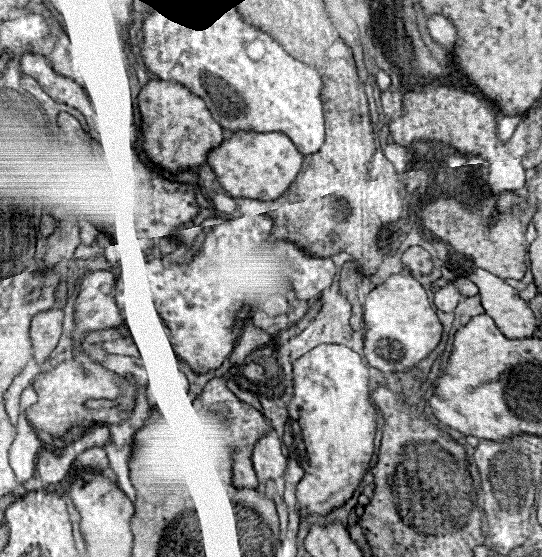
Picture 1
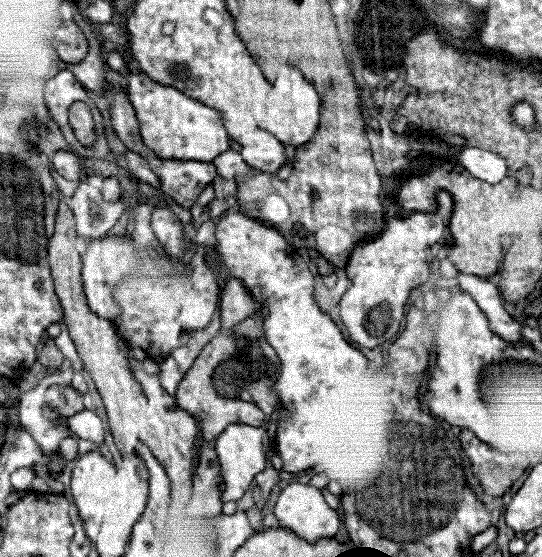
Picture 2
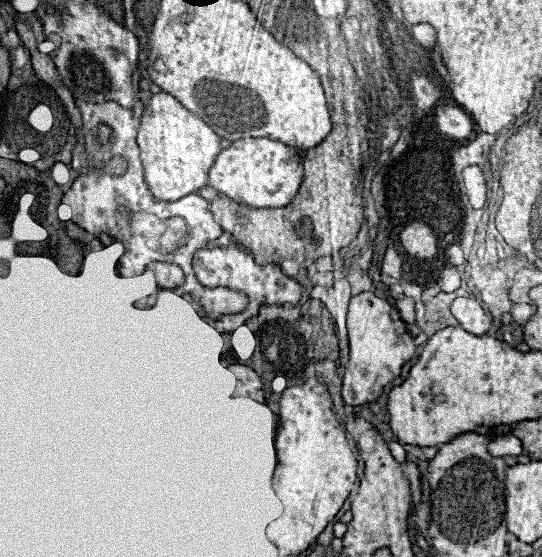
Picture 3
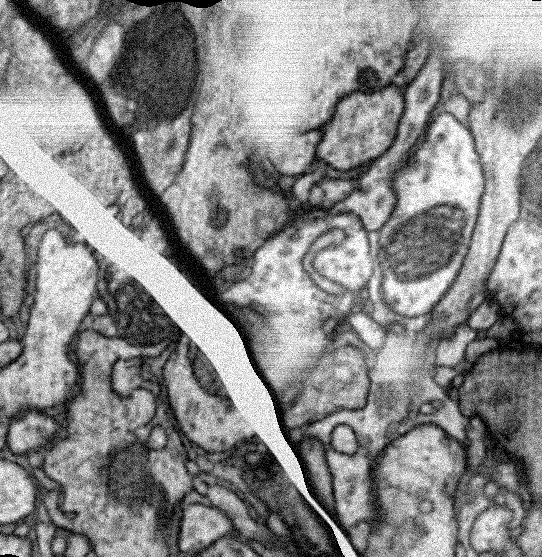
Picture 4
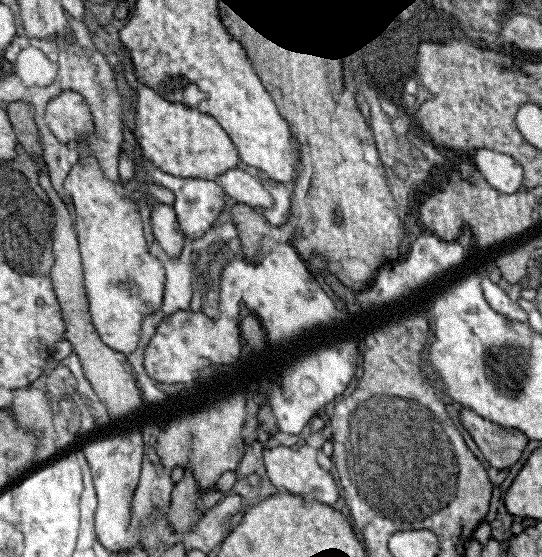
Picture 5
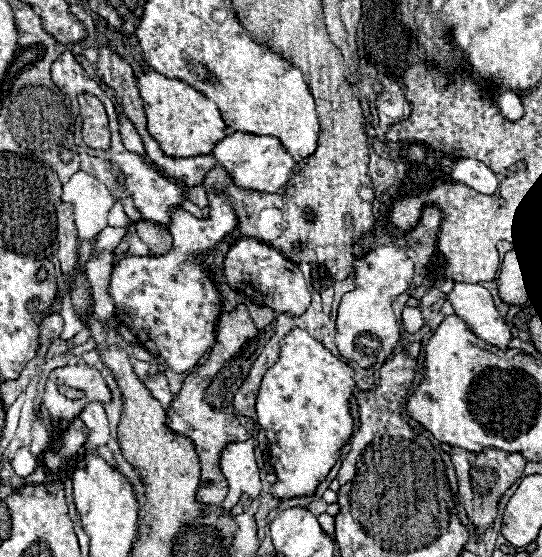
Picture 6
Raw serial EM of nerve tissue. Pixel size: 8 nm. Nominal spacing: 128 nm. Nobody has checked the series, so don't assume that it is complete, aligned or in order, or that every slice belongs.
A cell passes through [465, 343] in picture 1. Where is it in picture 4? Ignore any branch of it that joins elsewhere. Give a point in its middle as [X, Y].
[41, 379]

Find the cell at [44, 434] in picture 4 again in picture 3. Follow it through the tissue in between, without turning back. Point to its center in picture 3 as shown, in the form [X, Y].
[469, 486]

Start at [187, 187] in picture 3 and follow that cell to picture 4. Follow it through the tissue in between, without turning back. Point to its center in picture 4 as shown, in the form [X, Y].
[363, 124]

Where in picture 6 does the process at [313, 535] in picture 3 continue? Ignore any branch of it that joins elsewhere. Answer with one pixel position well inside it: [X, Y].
[304, 405]

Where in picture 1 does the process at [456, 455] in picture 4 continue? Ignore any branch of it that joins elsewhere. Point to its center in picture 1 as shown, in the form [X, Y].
[106, 512]

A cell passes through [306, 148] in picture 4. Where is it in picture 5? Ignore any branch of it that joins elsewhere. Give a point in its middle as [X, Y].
[240, 185]

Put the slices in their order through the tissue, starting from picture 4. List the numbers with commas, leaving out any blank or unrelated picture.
4, 5, 2, 6, 1, 3

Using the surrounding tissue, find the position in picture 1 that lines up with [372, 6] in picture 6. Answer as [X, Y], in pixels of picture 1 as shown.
[376, 4]

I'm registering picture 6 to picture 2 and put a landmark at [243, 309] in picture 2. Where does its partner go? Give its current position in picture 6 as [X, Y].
[238, 321]

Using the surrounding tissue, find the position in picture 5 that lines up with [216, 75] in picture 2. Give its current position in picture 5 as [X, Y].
[218, 90]

